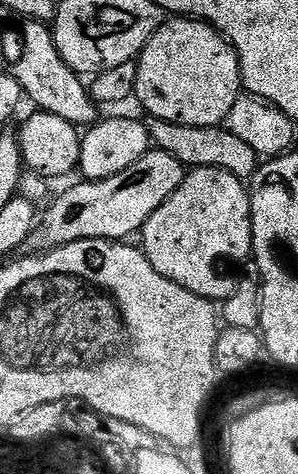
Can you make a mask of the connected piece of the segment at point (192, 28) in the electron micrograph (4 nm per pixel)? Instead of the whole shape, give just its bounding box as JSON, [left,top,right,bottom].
[135,16,243,127]

